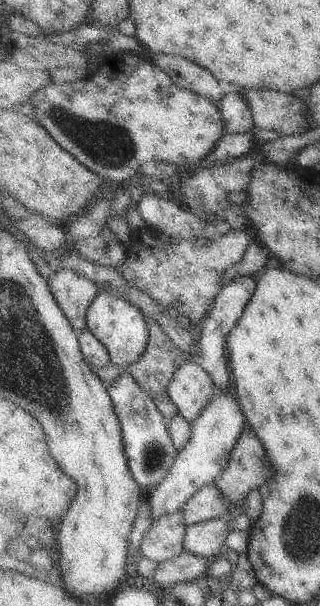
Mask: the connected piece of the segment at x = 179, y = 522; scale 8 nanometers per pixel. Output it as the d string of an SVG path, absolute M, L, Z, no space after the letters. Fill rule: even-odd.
M185 508L156 521L143 545L143 555L158 564L185 553Z

